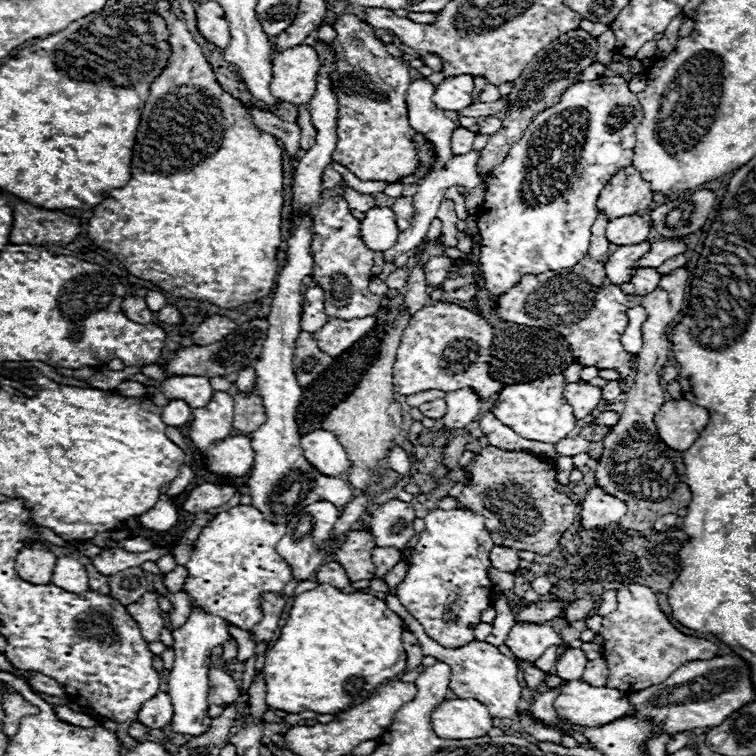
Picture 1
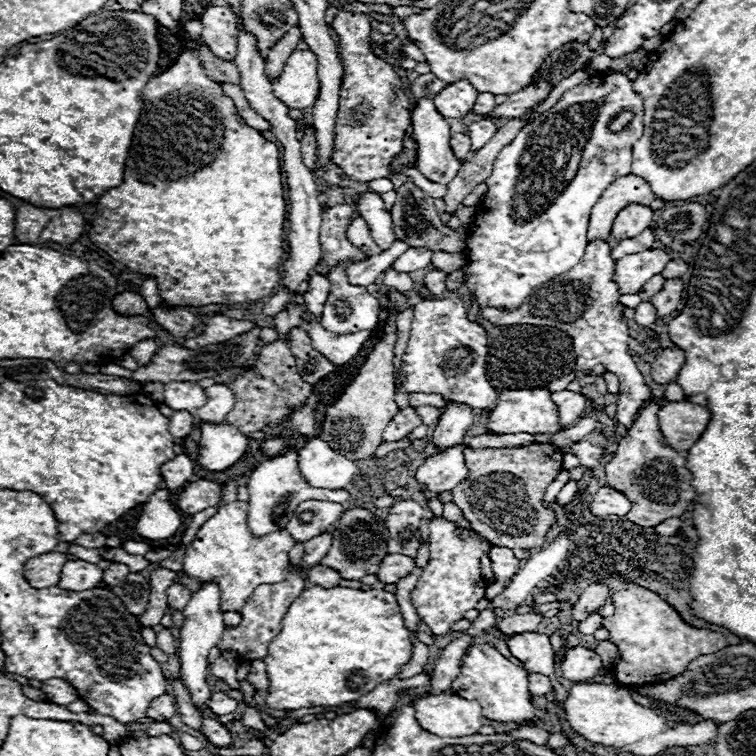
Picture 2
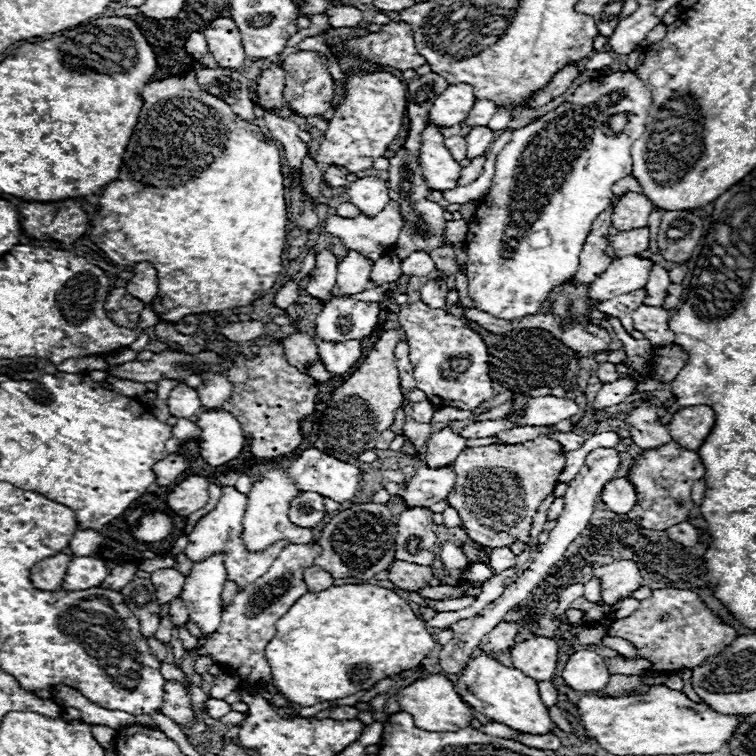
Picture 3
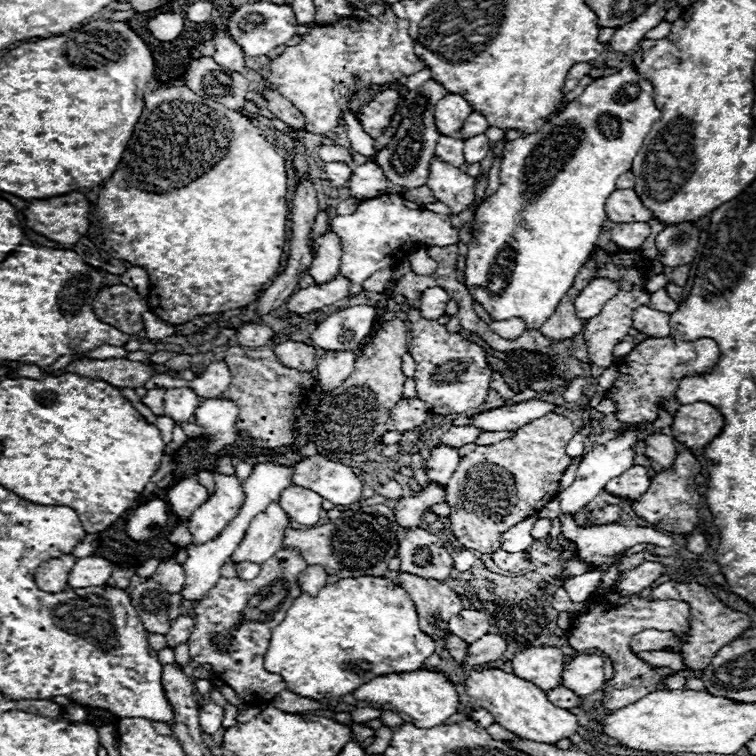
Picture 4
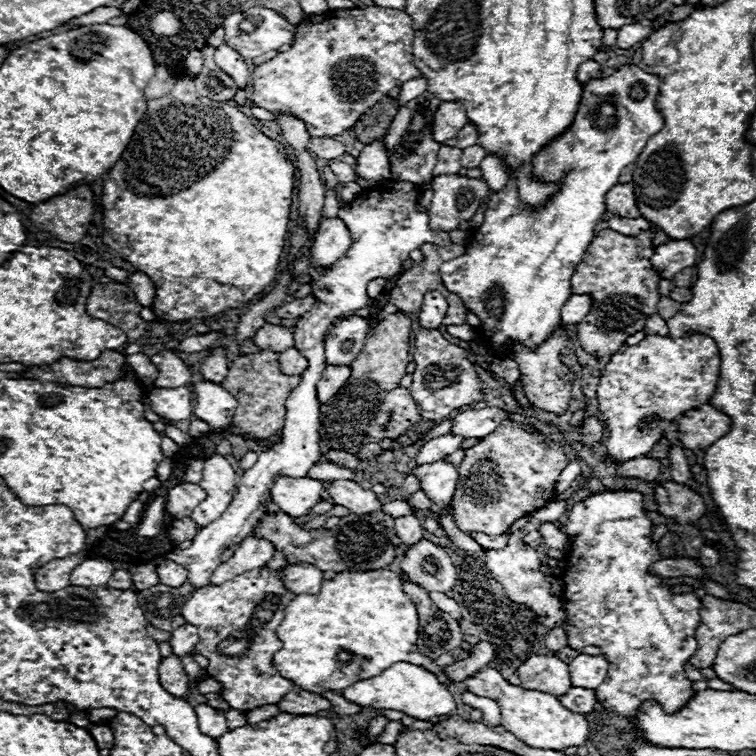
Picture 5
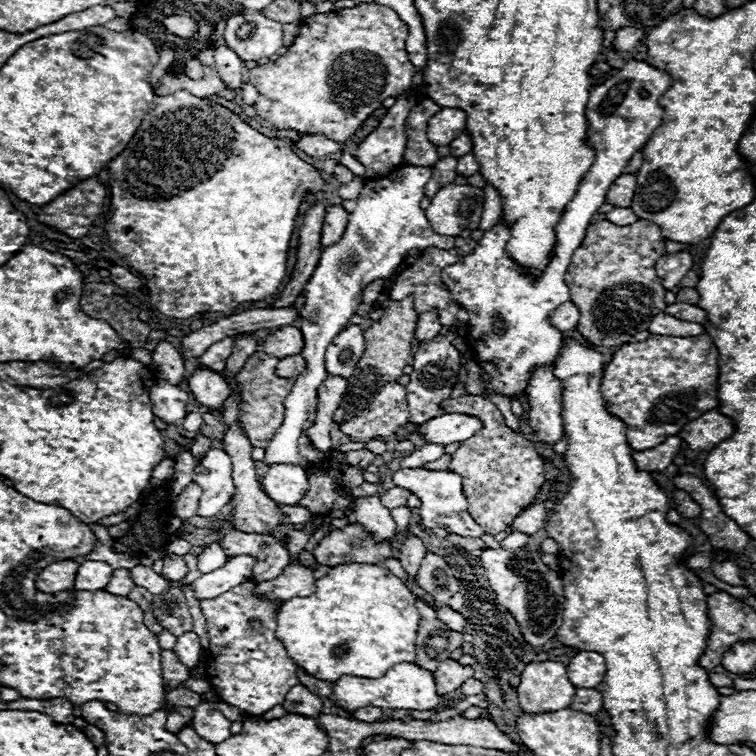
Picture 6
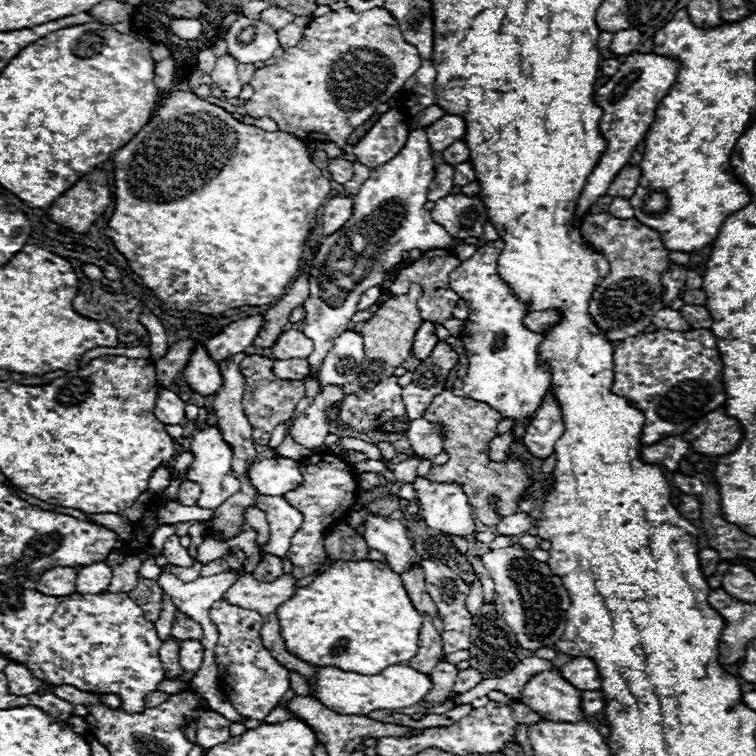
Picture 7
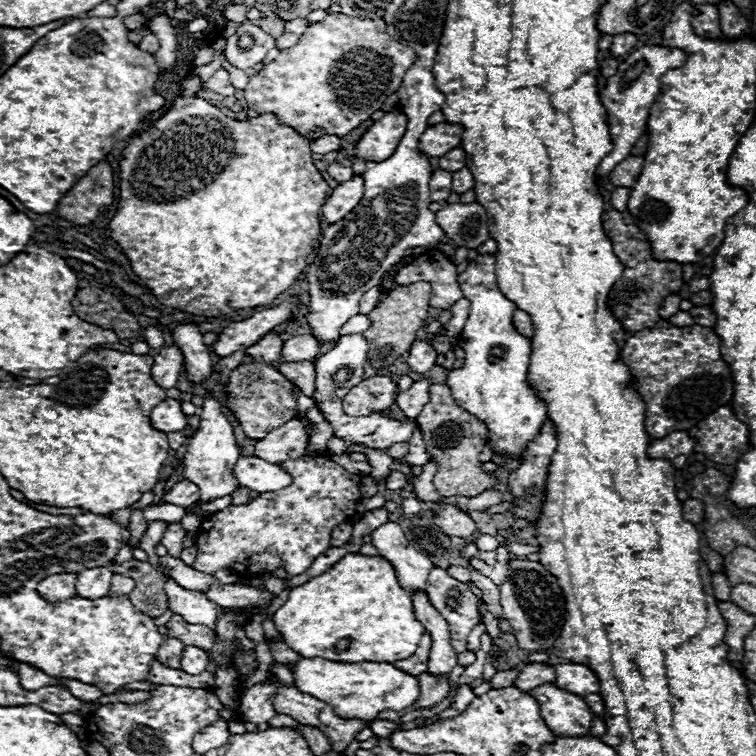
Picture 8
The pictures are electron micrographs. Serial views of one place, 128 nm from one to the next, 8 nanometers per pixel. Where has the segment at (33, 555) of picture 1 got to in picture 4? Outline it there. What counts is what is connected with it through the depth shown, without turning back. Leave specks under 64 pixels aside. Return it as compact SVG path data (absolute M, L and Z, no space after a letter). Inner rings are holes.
M64 554L60 558L52 558L36 568L34 582L44 592L62 592L68 588L68 572L76 558L72 554Z

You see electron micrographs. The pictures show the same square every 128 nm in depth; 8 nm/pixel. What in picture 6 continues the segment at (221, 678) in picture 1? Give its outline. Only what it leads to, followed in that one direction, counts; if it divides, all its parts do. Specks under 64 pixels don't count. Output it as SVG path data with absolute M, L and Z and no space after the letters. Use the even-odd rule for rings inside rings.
M202 702L194 708L192 726L198 736L202 736L204 740L208 740L212 744L224 742L224 738L228 738L232 734L230 720L224 718L210 702Z

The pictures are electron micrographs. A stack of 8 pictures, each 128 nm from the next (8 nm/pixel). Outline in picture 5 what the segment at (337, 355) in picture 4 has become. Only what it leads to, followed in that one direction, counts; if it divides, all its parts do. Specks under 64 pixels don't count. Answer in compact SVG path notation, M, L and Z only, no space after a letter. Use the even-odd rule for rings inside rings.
M326 364L320 382L318 382L318 400L328 402L350 378L350 366L332 366Z

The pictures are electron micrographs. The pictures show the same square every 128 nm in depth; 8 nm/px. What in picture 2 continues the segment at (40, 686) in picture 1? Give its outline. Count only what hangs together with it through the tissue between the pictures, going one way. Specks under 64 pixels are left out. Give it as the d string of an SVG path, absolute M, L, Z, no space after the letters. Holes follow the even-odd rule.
M52 678L48 682L44 682L44 694L48 694L48 700L60 706L66 706L74 700L78 700L76 690L72 686L68 686L68 682L60 680L60 678Z

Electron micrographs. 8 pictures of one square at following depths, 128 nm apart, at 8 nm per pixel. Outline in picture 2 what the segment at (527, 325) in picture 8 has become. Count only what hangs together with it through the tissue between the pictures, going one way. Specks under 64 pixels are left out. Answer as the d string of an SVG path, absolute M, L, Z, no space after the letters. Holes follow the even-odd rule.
M652 248L640 254L630 254L616 262L614 282L618 284L622 294L636 294L640 292L642 284L650 280L654 274L660 274L668 264L670 256L666 250Z

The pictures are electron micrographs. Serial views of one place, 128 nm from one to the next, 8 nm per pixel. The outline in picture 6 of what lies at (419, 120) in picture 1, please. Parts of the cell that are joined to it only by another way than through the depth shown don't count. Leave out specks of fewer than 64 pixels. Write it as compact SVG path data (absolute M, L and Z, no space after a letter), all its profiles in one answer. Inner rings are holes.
M448 184L430 198L426 216L436 234L460 236L464 228L478 228L482 204L484 192L480 188L470 184Z

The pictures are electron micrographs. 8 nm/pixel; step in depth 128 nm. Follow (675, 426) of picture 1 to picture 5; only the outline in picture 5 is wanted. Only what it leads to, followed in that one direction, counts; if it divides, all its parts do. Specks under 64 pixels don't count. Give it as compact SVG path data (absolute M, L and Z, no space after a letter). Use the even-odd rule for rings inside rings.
M708 404L682 414L682 418L678 420L678 440L684 448L690 450L708 448L718 438L728 434L728 430L730 418Z

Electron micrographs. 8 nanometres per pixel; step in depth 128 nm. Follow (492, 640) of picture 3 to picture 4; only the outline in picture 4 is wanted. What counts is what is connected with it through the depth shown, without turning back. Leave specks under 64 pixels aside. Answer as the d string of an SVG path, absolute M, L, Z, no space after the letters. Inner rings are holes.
M486 634L484 638L476 640L470 646L470 654L466 656L464 662L470 666L484 666L488 662L502 658L504 650L506 650L506 640L502 634Z

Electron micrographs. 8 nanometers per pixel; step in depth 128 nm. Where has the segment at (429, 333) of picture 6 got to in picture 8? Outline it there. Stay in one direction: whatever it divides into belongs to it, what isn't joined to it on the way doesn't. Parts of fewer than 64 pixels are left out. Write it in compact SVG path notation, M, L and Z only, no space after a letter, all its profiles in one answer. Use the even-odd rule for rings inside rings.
M428 338L416 340L416 342L412 344L410 352L408 352L408 364L410 364L410 368L412 368L414 372L424 374L424 372L428 372L428 370L436 364L436 356L438 356L438 354L436 354L436 350L434 350L434 346L430 344Z

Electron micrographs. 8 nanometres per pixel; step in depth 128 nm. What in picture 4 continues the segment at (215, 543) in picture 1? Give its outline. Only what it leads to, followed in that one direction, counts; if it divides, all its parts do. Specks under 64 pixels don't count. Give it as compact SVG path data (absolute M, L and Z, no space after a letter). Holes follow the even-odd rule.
M212 472L216 480L216 492L210 496L198 510L194 510L190 522L192 544L204 544L216 538L222 528L240 512L240 504L244 502L242 486L236 476L222 476ZM240 562L234 566L238 572L238 578L244 578L244 580L252 580L260 574L260 564L254 564L254 562Z

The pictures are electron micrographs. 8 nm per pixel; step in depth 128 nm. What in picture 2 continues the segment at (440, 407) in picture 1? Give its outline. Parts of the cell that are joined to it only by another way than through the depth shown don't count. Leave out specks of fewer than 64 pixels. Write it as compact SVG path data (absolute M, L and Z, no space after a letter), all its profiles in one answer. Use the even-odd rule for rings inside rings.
M418 406L416 408L416 414L420 416L422 424L428 424L428 426L436 424L438 418L440 418L440 410L436 406Z

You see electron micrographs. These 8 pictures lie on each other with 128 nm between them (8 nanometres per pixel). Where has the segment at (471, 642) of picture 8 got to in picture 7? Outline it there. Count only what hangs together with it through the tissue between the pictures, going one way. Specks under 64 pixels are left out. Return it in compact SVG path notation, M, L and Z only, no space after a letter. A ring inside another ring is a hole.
M477 577L476 582L472 584L470 593L466 599L466 608L472 615L480 614L480 608L483 601L482 584Z

